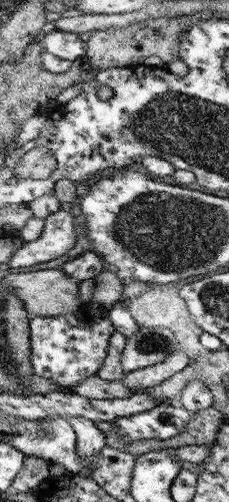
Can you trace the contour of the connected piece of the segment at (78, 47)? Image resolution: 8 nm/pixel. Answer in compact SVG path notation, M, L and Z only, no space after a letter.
M54 30L49 34L40 36L40 39L47 53L63 60L70 60L75 64L82 61L82 57L86 54L79 34L73 34L73 32Z

